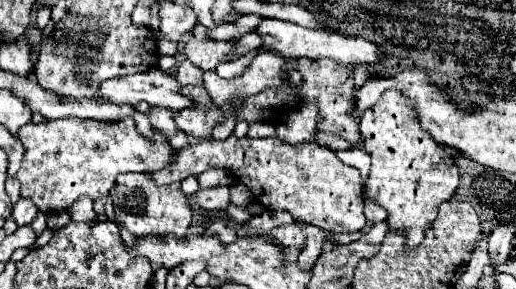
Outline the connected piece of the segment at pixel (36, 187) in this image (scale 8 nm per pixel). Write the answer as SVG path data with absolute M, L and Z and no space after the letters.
M60 118L44 120L42 124L26 124L18 132L24 146L24 158L16 178L20 180L20 196L30 198L40 212L60 212L74 204L82 194L96 198L108 196L114 180L122 172L156 172L176 160L176 150L162 132L144 138L136 132L134 120L104 122Z

